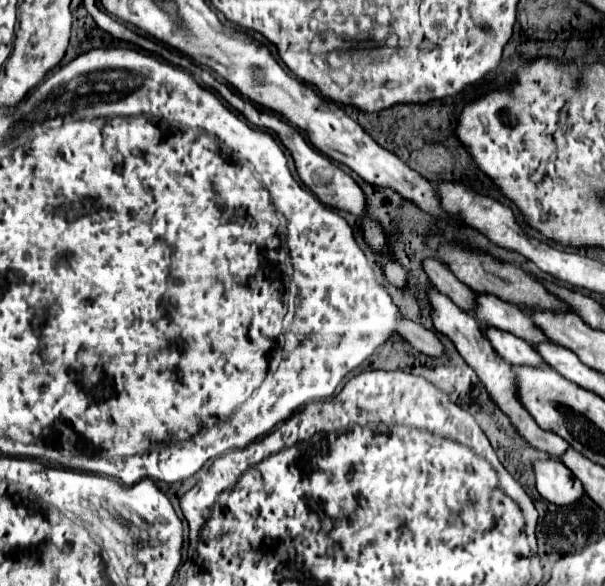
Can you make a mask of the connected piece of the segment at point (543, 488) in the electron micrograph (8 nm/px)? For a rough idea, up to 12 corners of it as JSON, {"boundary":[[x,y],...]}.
{"boundary":[[534,460],[538,494],[568,506],[582,482],[560,460]]}

